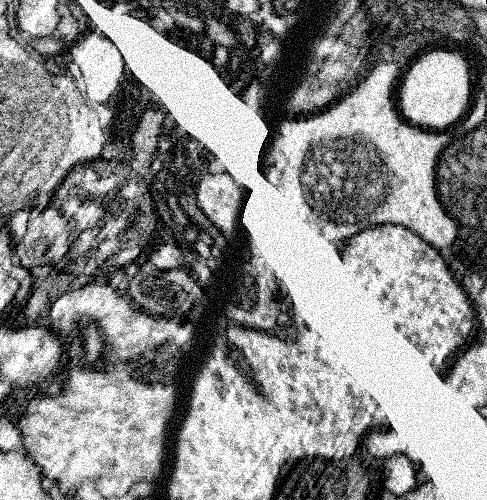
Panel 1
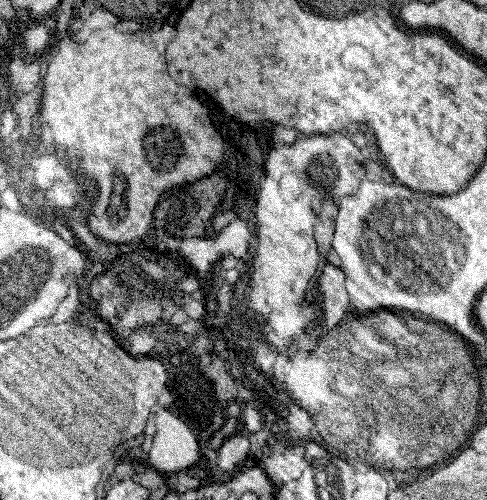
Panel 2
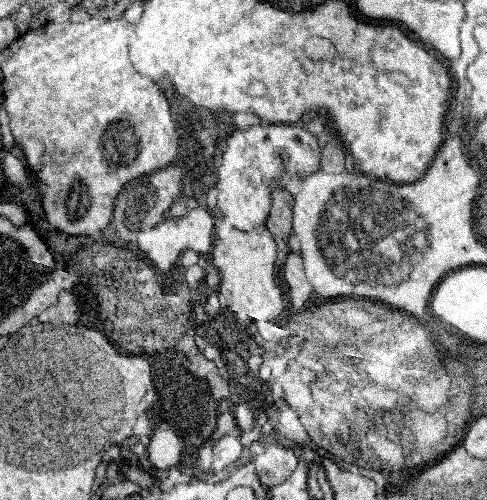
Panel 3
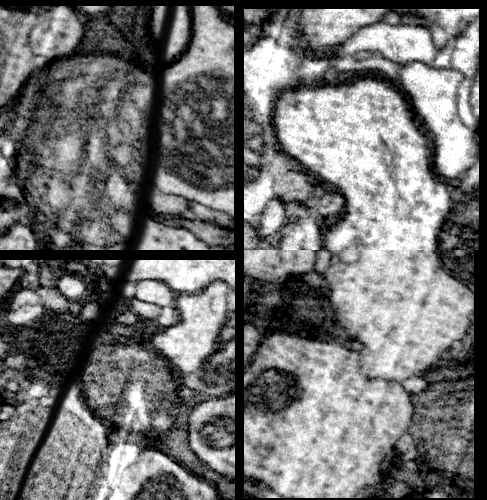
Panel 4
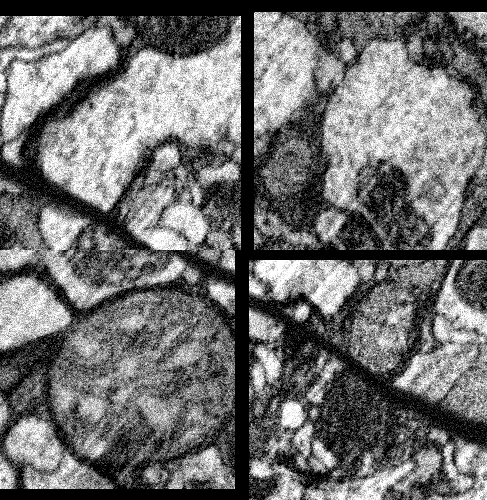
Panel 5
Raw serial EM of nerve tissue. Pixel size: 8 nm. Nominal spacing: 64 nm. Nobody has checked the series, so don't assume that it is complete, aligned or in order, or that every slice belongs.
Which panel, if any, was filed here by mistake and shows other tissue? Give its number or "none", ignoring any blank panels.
none

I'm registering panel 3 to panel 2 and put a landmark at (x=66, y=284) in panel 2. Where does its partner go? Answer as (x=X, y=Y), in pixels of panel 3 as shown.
(x=54, y=286)

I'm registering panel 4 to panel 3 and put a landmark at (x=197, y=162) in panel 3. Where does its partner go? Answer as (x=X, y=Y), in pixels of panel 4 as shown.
(x=266, y=307)

